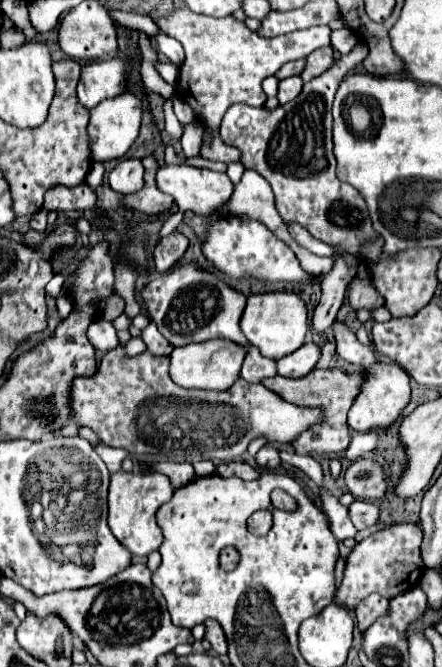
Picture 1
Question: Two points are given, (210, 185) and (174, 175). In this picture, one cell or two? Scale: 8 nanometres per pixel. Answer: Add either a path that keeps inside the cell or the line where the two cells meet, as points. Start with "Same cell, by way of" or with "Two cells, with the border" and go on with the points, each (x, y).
Same cell, by way of (192, 180)

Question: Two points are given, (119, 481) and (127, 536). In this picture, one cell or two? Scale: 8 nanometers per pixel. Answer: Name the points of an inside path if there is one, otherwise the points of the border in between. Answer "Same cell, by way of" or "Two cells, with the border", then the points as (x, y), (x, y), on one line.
Same cell, by way of (127, 519)

